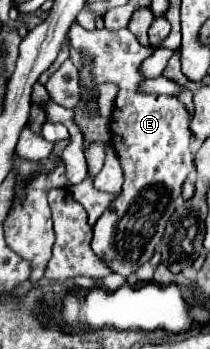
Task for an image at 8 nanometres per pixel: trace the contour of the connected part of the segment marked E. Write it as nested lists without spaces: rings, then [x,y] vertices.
[[[74,21],[70,27],[70,43],[78,51],[86,51],[94,57],[96,85],[104,81],[114,81],[120,85],[110,121],[110,141],[124,167],[124,185],[122,195],[94,225],[92,251],[114,273],[130,277],[152,259],[166,221],[176,209],[182,183],[194,169],[190,151],[190,113],[178,97],[140,93],[140,83],[146,81],[140,65],[154,53],[154,47],[140,45],[128,29],[110,35],[110,31],[104,29],[86,31],[78,21]]]

